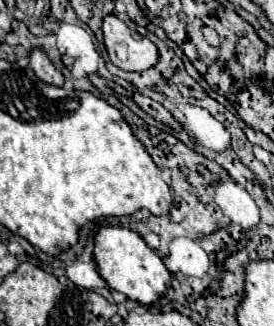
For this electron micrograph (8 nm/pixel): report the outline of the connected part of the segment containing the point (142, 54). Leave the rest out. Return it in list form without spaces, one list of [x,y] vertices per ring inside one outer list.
[[[107,16],[103,20],[103,34],[109,58],[117,68],[143,72],[159,62],[157,46],[149,38],[133,32],[117,16]]]

